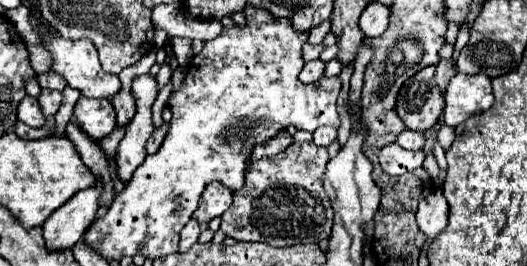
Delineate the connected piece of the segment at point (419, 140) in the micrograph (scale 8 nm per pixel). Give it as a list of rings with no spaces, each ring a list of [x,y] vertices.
[[[404,129],[398,137],[396,137],[396,143],[404,149],[410,149],[410,151],[420,151],[424,147],[424,135],[418,133],[418,131],[410,131],[410,129]]]

